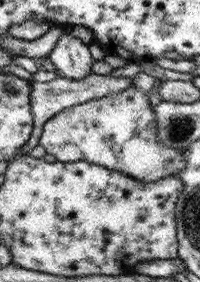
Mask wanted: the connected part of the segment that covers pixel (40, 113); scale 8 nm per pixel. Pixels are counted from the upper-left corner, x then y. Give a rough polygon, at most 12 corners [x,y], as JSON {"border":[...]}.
{"border":[[95,73],[32,82],[33,130],[19,150],[38,145],[43,123],[69,106],[133,87],[129,77]]}

